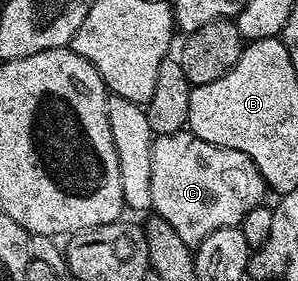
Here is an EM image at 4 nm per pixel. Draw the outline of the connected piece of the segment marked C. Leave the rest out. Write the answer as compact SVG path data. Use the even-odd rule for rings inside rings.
M188 129L154 138L151 149L152 210L163 221L167 221L185 243L202 243L204 239L211 237L211 233L215 233L215 229L240 227L243 217L251 213L251 209L266 202L265 195L267 196L265 178L259 173L255 161L247 157L247 153L239 153L239 149L211 145Z

